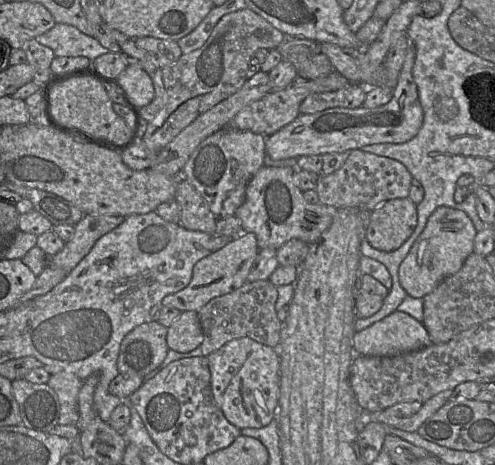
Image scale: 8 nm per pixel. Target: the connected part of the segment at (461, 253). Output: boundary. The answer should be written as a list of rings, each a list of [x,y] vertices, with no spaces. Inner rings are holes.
[[[438,207],[428,218],[424,230],[399,266],[399,282],[407,295],[422,299],[443,279],[458,272],[466,258],[474,252],[476,233],[472,221],[462,210]]]

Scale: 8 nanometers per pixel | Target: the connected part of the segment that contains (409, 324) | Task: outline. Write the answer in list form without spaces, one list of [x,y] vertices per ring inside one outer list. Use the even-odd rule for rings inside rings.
[[[396,310],[369,327],[355,332],[353,353],[360,356],[394,356],[433,344],[424,325]]]

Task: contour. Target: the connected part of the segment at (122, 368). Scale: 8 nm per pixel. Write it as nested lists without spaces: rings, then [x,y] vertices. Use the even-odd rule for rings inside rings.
[[[157,321],[141,324],[125,335],[117,358],[118,372],[145,377],[164,361],[169,350],[167,328]]]

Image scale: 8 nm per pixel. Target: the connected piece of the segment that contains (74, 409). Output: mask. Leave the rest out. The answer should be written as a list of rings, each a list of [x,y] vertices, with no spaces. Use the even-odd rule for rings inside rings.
[[[69,372],[50,375],[47,385],[54,390],[60,404],[58,424],[72,423],[77,426],[79,420],[78,394],[82,383],[76,375]]]

